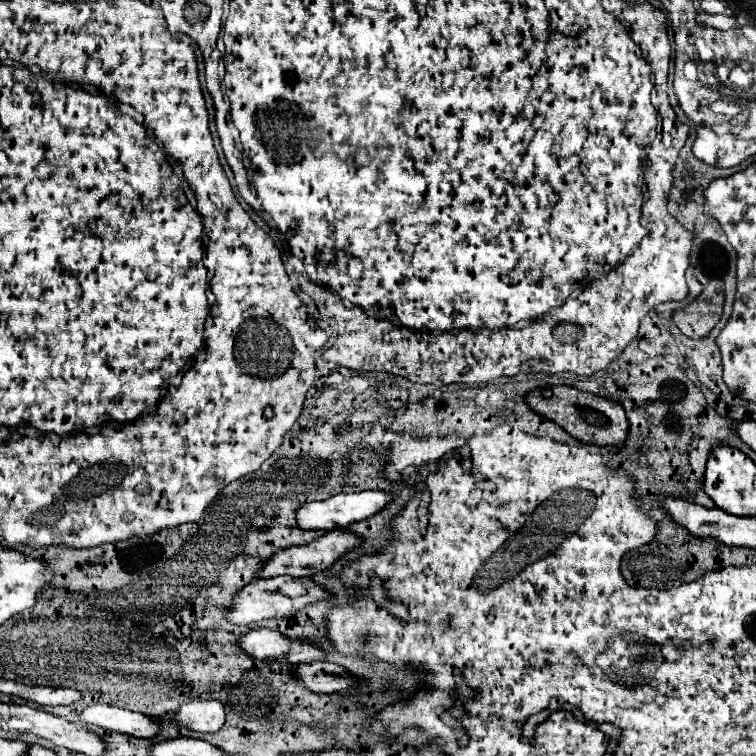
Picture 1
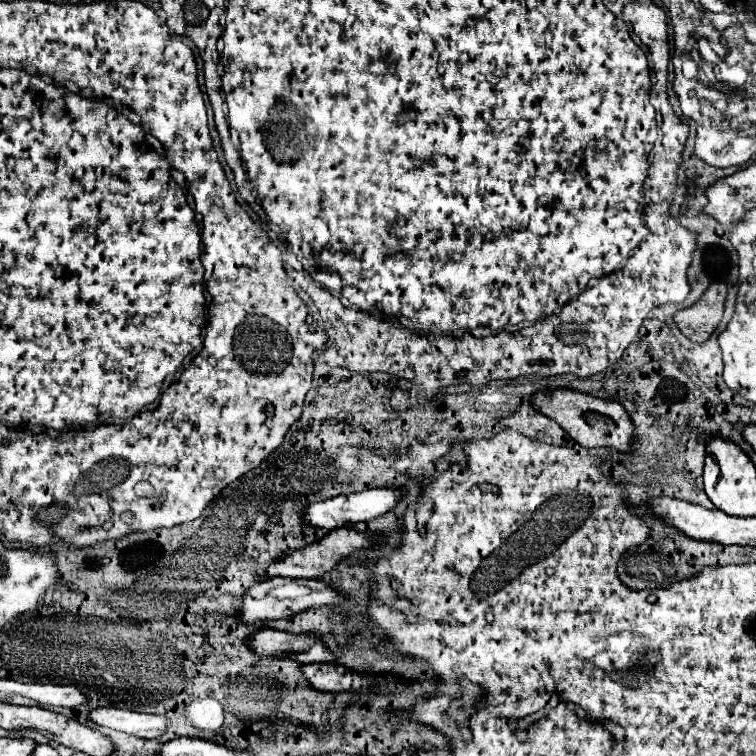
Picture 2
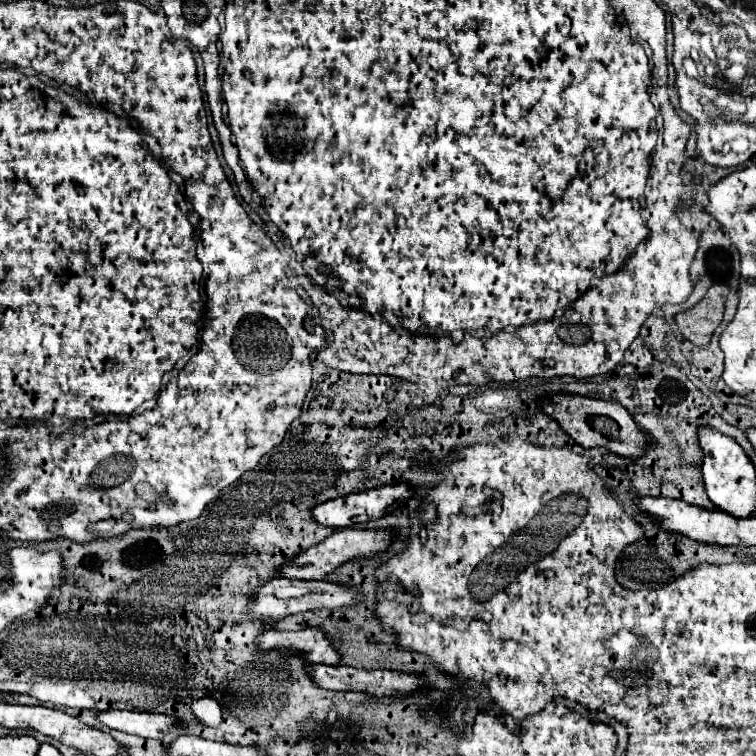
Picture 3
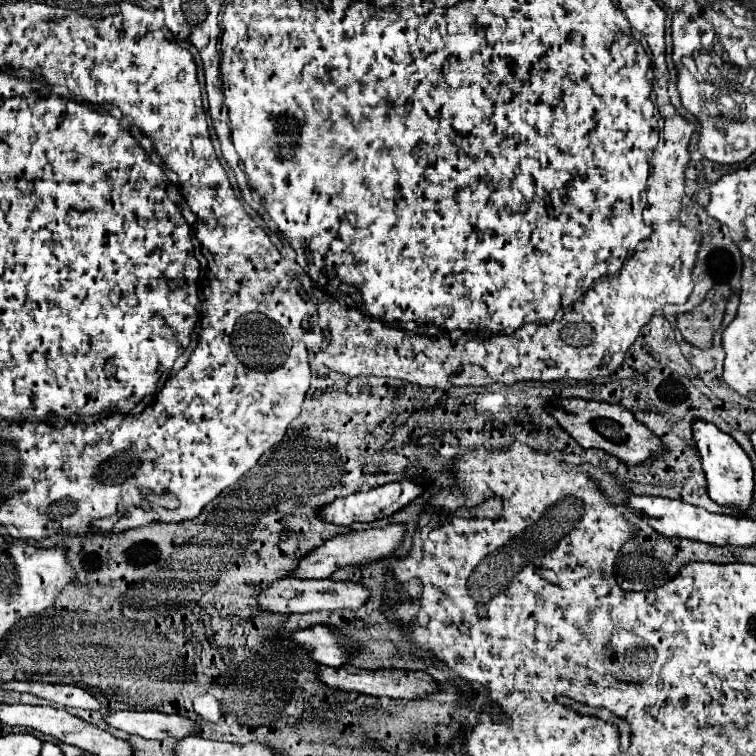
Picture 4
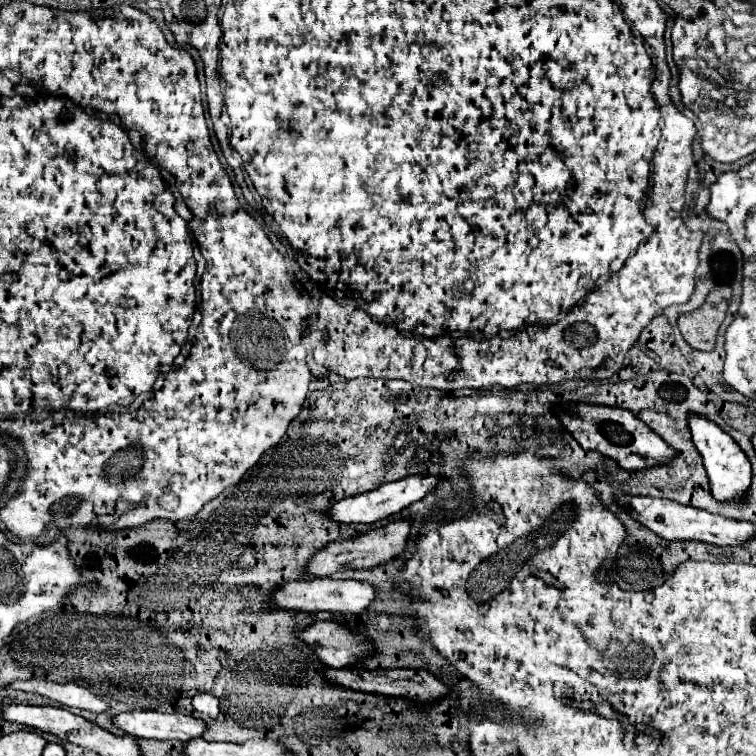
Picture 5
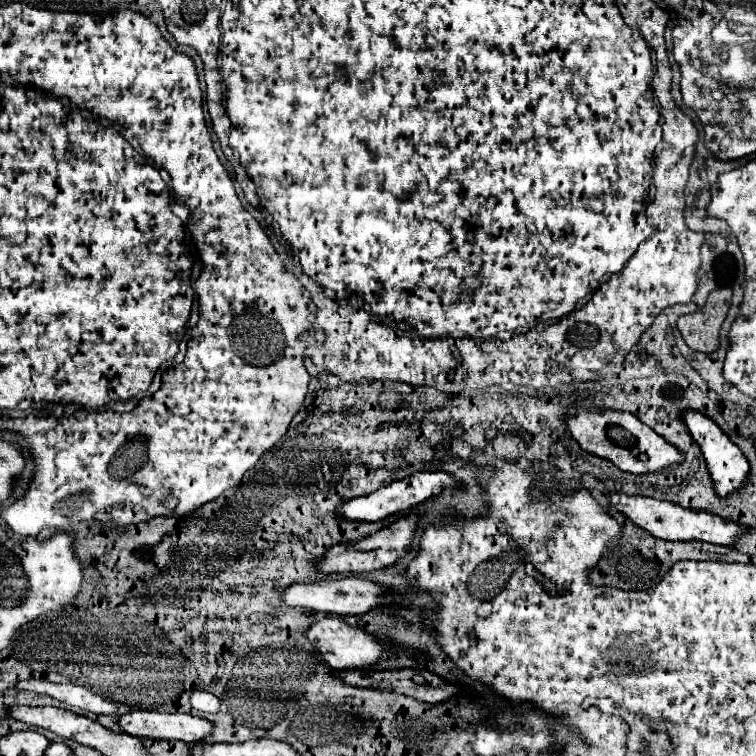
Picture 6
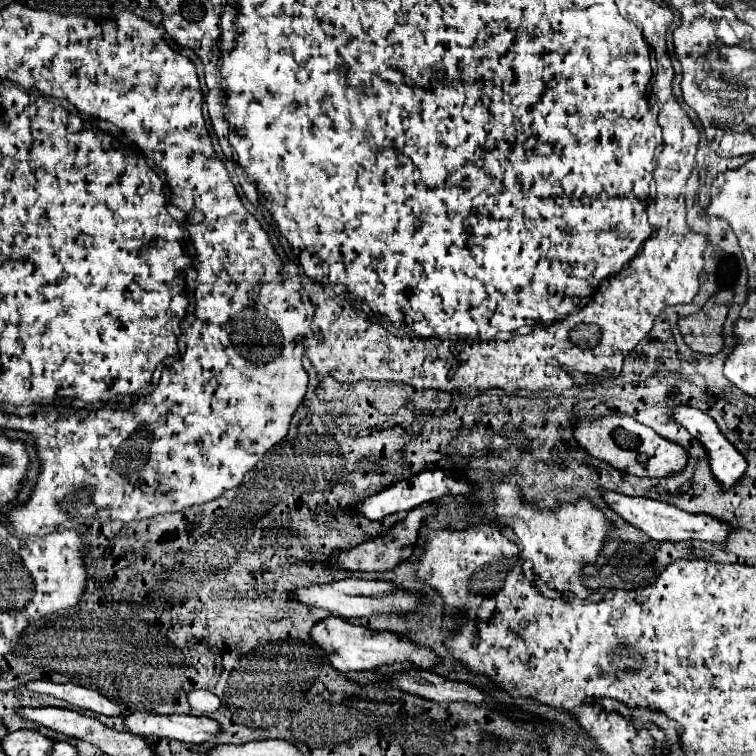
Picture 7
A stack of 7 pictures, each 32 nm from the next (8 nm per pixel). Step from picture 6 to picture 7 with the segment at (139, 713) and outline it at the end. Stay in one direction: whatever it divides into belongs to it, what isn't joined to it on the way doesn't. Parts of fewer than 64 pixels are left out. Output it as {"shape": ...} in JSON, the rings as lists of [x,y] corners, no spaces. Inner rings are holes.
{"shape":[[[132,712],[124,718],[124,730],[144,738],[170,738],[190,744],[202,744],[214,738],[220,730],[218,722],[204,716],[188,714],[152,714]]]}

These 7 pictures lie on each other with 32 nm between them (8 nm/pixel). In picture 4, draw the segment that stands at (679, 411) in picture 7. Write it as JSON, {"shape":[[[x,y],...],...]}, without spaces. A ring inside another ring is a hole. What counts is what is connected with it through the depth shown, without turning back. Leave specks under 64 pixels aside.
{"shape":[[[696,420],[694,424],[694,440],[702,452],[702,470],[708,484],[708,496],[716,504],[734,508],[740,514],[750,510],[754,500],[754,468],[740,444],[732,436],[720,432],[714,424],[704,424],[702,420]]]}

